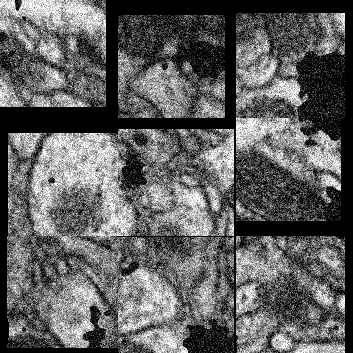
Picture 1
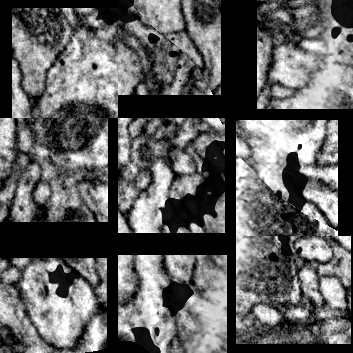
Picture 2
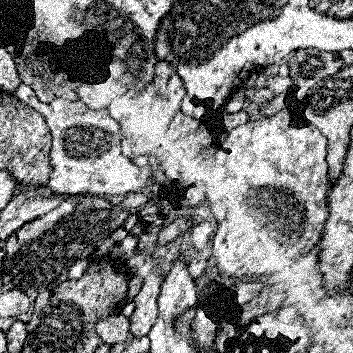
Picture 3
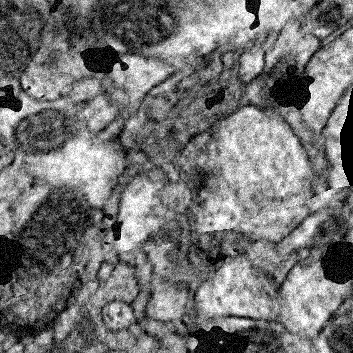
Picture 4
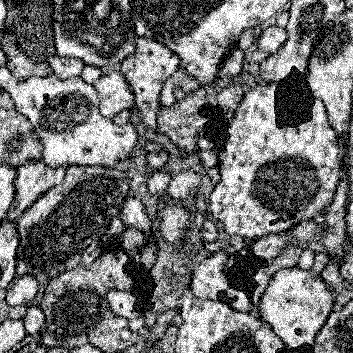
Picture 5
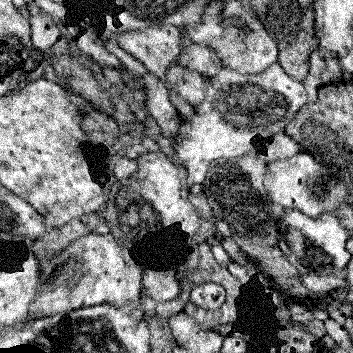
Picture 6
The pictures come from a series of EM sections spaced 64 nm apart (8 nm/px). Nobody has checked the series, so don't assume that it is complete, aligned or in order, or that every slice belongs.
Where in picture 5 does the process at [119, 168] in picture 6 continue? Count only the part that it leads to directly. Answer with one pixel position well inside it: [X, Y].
[187, 183]

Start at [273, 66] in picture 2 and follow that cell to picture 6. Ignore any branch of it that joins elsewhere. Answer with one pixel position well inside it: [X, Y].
[190, 85]

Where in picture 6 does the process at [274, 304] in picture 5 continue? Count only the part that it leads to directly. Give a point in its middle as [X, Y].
[3, 280]

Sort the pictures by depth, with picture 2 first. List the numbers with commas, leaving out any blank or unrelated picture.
2, 3, 5, 1, 4, 6

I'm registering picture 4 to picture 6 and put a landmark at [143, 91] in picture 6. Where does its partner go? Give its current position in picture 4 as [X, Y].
[156, 110]

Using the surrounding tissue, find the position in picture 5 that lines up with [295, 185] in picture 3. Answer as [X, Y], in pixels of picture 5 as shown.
[305, 149]

